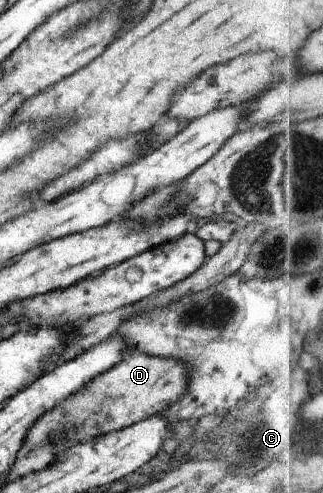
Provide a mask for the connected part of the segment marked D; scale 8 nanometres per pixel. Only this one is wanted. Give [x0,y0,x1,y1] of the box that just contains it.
[18,351,188,458]

